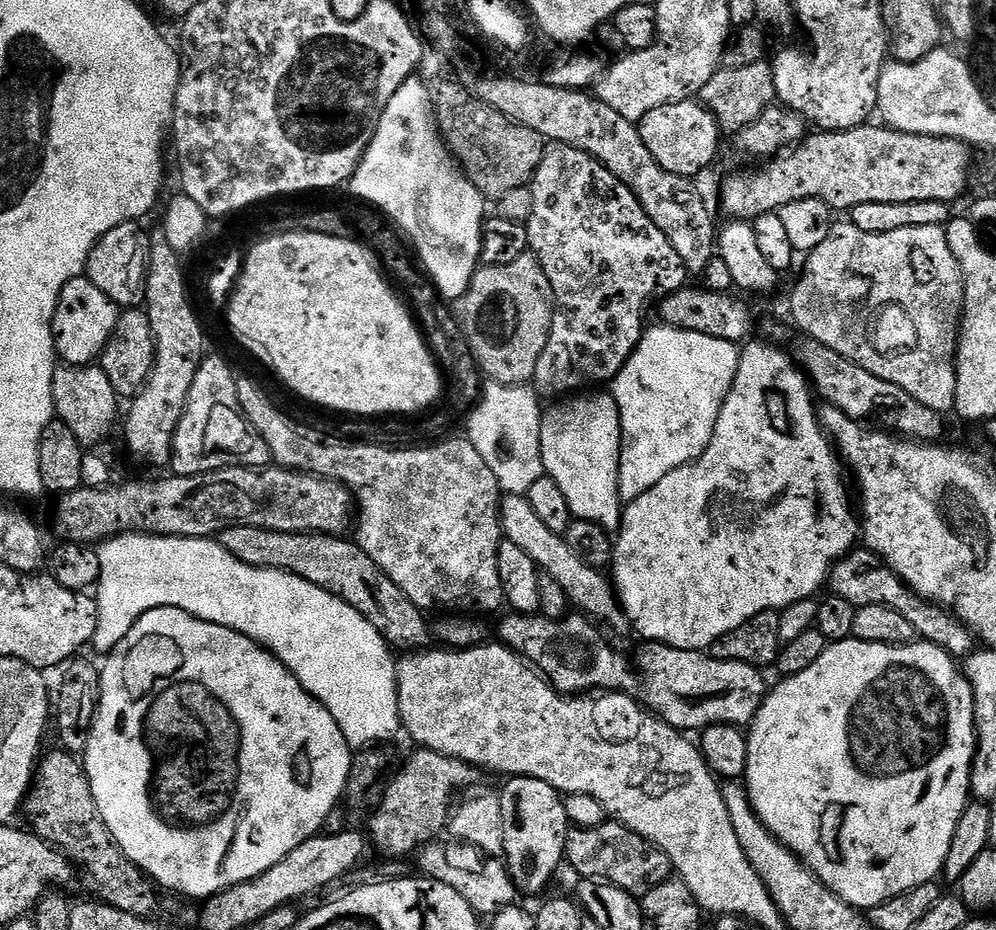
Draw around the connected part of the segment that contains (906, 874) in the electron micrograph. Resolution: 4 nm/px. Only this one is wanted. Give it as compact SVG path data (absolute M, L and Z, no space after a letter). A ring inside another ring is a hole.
M855 638L829 643L822 658L814 662L807 670L802 670L802 674L785 676L779 681L781 684L776 689L769 691L764 697L762 706L756 712L750 727L747 729L748 738L748 765L744 771L743 783L748 790L748 800L752 804L752 809L756 812L756 817L769 828L776 839L783 842L795 856L812 871L816 877L823 882L826 887L836 895L839 900L844 900L851 904L853 908L867 910L902 894L911 888L922 886L926 882L936 880L944 871L946 854L950 851L950 838L954 838L954 826L958 826L958 818L962 818L962 810L970 803L970 774L972 773L972 759L976 753L976 715L974 714L974 700L972 687L968 685L968 680L963 674L961 665L953 657L949 656L939 648L937 644L927 642L913 642L910 644L871 644L862 642Z

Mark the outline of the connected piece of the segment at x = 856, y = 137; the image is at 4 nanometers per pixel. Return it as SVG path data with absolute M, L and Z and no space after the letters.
M869 122L861 124L859 128L851 128L845 132L821 132L819 130L805 135L799 144L787 149L779 156L771 157L761 168L752 168L749 172L736 172L733 176L728 176L724 180L724 185L720 188L720 204L724 207L725 217L728 220L747 220L749 222L757 220L762 214L779 210L790 202L802 202L802 198L822 198L822 202L829 204L834 210L851 210L854 206L862 206L862 202L942 202L948 204L956 200L964 192L964 187L968 184L968 171L972 168L973 149L969 145L963 144L961 140L947 140L941 136L919 136L918 134L906 134L896 132L893 128L879 126L875 128L875 123Z

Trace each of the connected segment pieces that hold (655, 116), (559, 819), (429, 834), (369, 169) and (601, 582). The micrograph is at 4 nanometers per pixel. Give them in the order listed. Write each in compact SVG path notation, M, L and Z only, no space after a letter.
M695 99L658 106L658 110L650 110L650 114L639 120L638 127L646 150L654 154L654 162L658 162L662 170L670 170L670 174L696 178L715 162L720 152L722 133L718 122Z
M513 776L498 792L504 835L503 863L517 893L536 896L565 863L564 843L570 827L564 800L554 786L533 776Z
M416 750L398 772L399 768L389 779L388 788L371 813L372 821L368 824L371 847L373 844L384 856L408 856L412 851L413 855L425 844L433 843L439 837L436 835L449 827L456 792L467 793L472 790L467 788L474 787L482 777L481 769L427 750Z
M423 79L407 80L390 98L374 138L352 175L351 188L368 203L365 205L393 220L391 223L410 241L432 287L445 301L456 302L466 294L480 264L486 197L464 177L448 152L432 115L429 85Z
M505 495L500 502L500 531L503 539L514 542L521 550L526 550L530 558L534 558L537 568L543 575L554 578L562 590L566 590L569 605L577 613L583 614L593 621L621 619L622 609L617 601L613 585L609 577L599 568L591 568L570 546L563 536L556 536L539 520L538 514L530 506L527 495Z

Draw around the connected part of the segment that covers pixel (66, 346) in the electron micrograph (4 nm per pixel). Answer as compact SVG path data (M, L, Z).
M86 278L71 280L58 298L56 313L52 319L52 337L56 343L57 357L65 365L88 366L99 361L106 342L112 337L116 323L120 320L121 309L113 304L94 282Z

